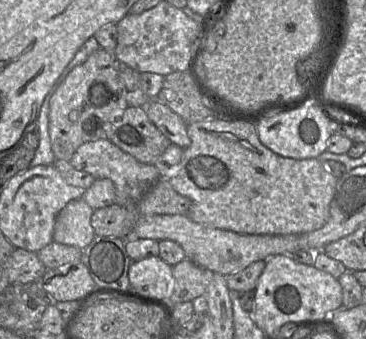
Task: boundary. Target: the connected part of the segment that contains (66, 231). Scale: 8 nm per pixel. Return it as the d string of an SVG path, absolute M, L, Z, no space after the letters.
M81 198L68 202L56 217L53 241L85 249L95 237L91 225L93 212L94 209Z

